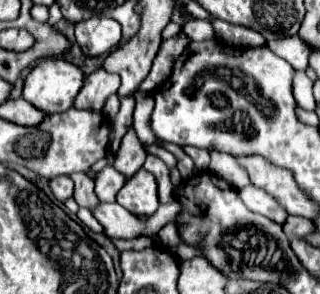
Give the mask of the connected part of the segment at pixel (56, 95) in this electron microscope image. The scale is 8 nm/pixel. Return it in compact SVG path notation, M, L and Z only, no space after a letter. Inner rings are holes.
M42 60L28 74L22 96L30 104L34 104L38 110L42 110L46 114L56 114L56 112L64 112L74 106L74 98L76 98L78 90L82 88L82 84L84 84L84 72L76 64L66 62L66 60Z

